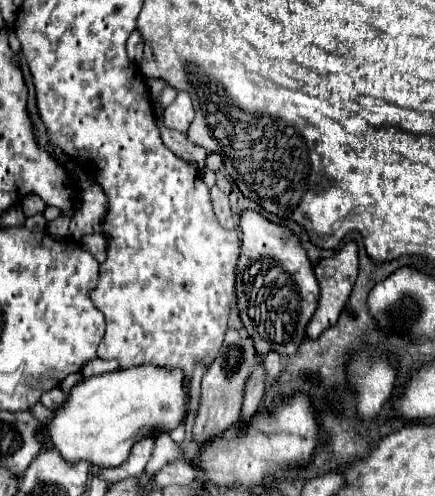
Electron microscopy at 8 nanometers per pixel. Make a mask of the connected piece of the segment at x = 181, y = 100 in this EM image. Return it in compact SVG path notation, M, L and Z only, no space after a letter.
M179 92L177 98L163 110L161 116L163 116L163 124L167 128L187 132L189 124L193 122L193 116L195 116L195 110L193 110L193 104L189 100L189 94Z

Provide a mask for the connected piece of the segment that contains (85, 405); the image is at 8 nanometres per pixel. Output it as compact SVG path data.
M145 364L129 370L117 370L103 376L87 378L71 390L67 402L55 412L53 422L43 430L43 438L45 442L51 442L51 446L55 446L67 462L87 460L91 466L97 468L119 466L129 456L131 446L139 438L155 432L171 432L185 420L191 396L189 390L183 388L183 382L185 372L181 368L163 368L157 364Z

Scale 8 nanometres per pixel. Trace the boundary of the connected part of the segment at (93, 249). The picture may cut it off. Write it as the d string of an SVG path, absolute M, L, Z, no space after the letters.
M91 234L91 236L83 236L79 242L87 252L91 252L95 256L97 262L103 262L103 258L107 256L107 242L103 236L99 234Z

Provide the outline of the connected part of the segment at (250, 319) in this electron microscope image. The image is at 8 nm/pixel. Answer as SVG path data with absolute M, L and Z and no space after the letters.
M243 210L239 218L241 258L237 262L237 308L247 336L255 340L259 354L277 352L291 356L305 340L305 326L319 300L319 284L313 266L299 240L285 226L273 224L259 212Z

